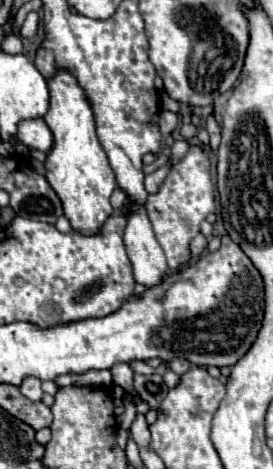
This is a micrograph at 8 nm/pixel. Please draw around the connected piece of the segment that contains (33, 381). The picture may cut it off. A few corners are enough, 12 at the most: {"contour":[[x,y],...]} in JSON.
{"contour":[[25,378],[19,386],[29,400],[41,400],[41,380]]}

